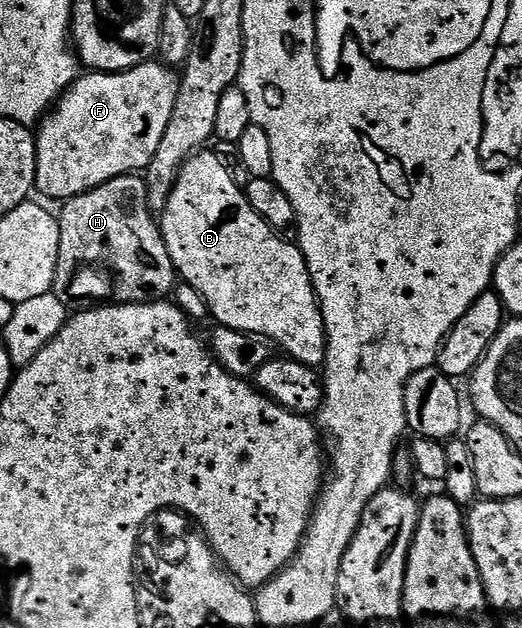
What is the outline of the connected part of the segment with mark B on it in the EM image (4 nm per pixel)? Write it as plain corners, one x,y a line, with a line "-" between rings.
201,149
184,163
159,223
177,275
204,297
211,317
216,317
219,325
241,334
255,334
272,344
277,342
291,361
313,368
323,367
326,353
324,317
304,254
295,241
284,242
288,240
271,230
266,220
250,208
247,193
230,180
225,166
211,149

